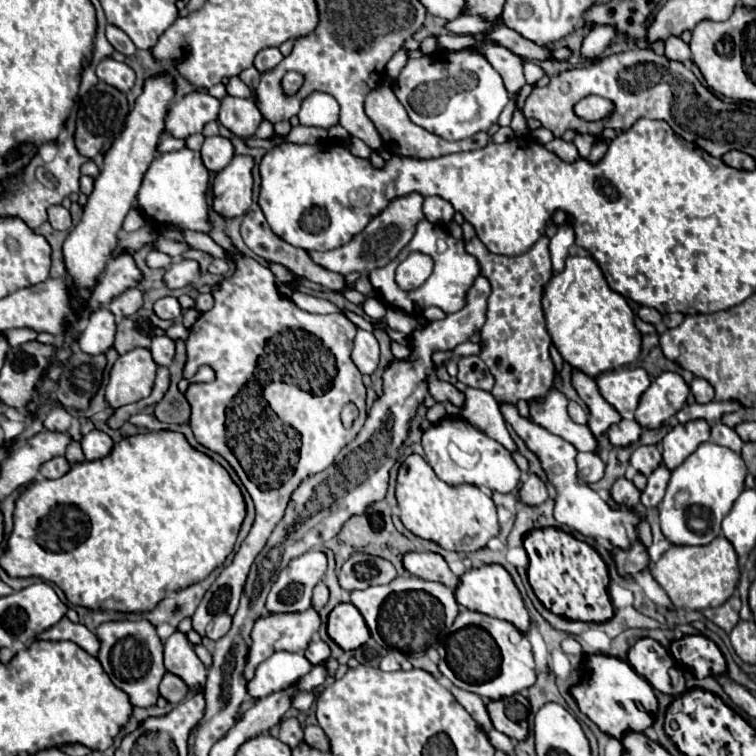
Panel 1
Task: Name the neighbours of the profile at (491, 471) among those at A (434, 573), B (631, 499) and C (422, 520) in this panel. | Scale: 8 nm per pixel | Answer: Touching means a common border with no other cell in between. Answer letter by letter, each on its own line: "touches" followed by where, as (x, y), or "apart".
A: apart
B: apart
C: touches (444, 480)

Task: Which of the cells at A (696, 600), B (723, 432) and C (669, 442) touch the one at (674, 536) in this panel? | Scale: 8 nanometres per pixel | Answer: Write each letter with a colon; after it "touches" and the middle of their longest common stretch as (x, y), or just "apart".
A: touches (696, 545)
B: touches (725, 446)
C: touches (690, 454)

